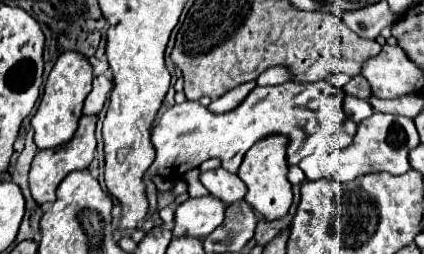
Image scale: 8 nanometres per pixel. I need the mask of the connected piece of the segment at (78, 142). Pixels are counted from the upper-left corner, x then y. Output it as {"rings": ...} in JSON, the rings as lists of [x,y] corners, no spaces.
{"rings":[[[81,116],[77,132],[73,134],[73,138],[65,144],[61,144],[59,148],[45,148],[39,150],[33,158],[31,170],[29,170],[29,188],[31,194],[35,198],[37,204],[47,204],[55,200],[55,188],[59,186],[59,182],[73,170],[85,170],[93,156],[95,156],[95,116]]]}

